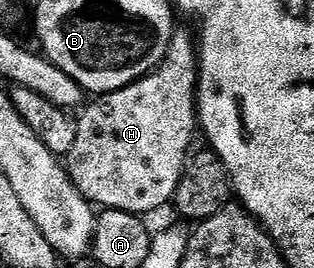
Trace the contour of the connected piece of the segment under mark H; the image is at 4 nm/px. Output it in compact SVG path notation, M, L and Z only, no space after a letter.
M175 29L170 41L170 50L166 54L166 61L158 69L151 70L149 74L145 74L144 77L139 78L138 81L132 83L130 86L114 90L111 94L95 97L93 99L94 103L90 107L87 105L77 115L78 131L76 132L76 144L72 144L67 157L70 159L65 159L64 165L70 171L70 179L74 181L74 187L95 207L107 210L123 210L129 214L147 216L146 214L152 213L153 210L158 210L161 206L169 207L173 203L174 193L182 182L182 176L186 172L188 159L192 154L190 145L194 142L194 130L196 134L196 123L198 122L198 47L199 43L196 41L195 31L193 34L190 30Z

